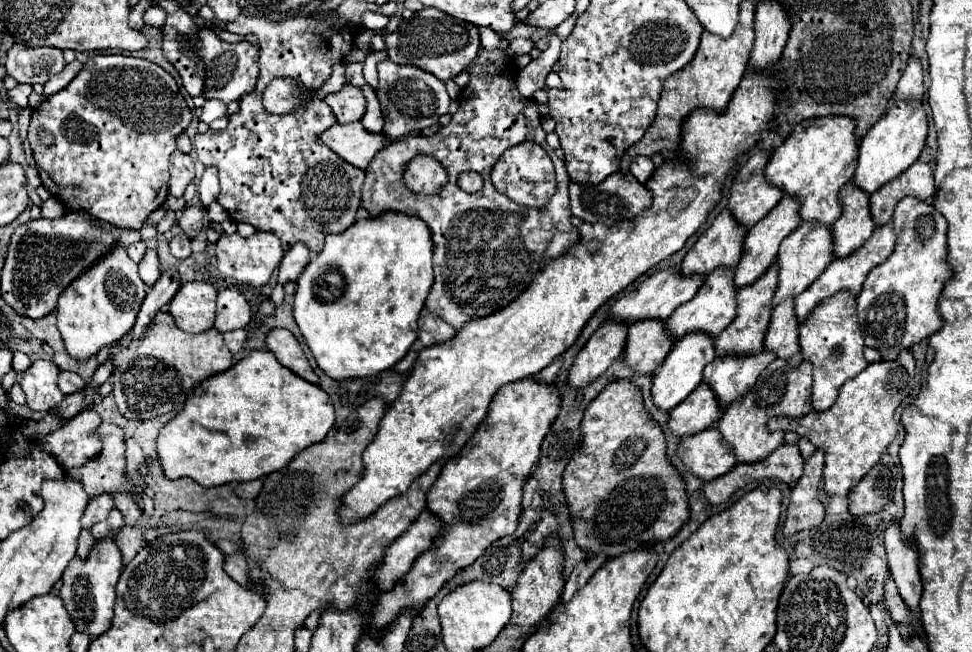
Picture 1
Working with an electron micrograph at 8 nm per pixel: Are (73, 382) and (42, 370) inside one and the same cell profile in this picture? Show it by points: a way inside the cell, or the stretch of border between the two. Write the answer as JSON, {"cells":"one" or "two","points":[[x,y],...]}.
{"cells":"two","points":[[61,370],[58,373],[57,380],[60,391],[62,391],[62,393],[65,393],[65,395]]}

